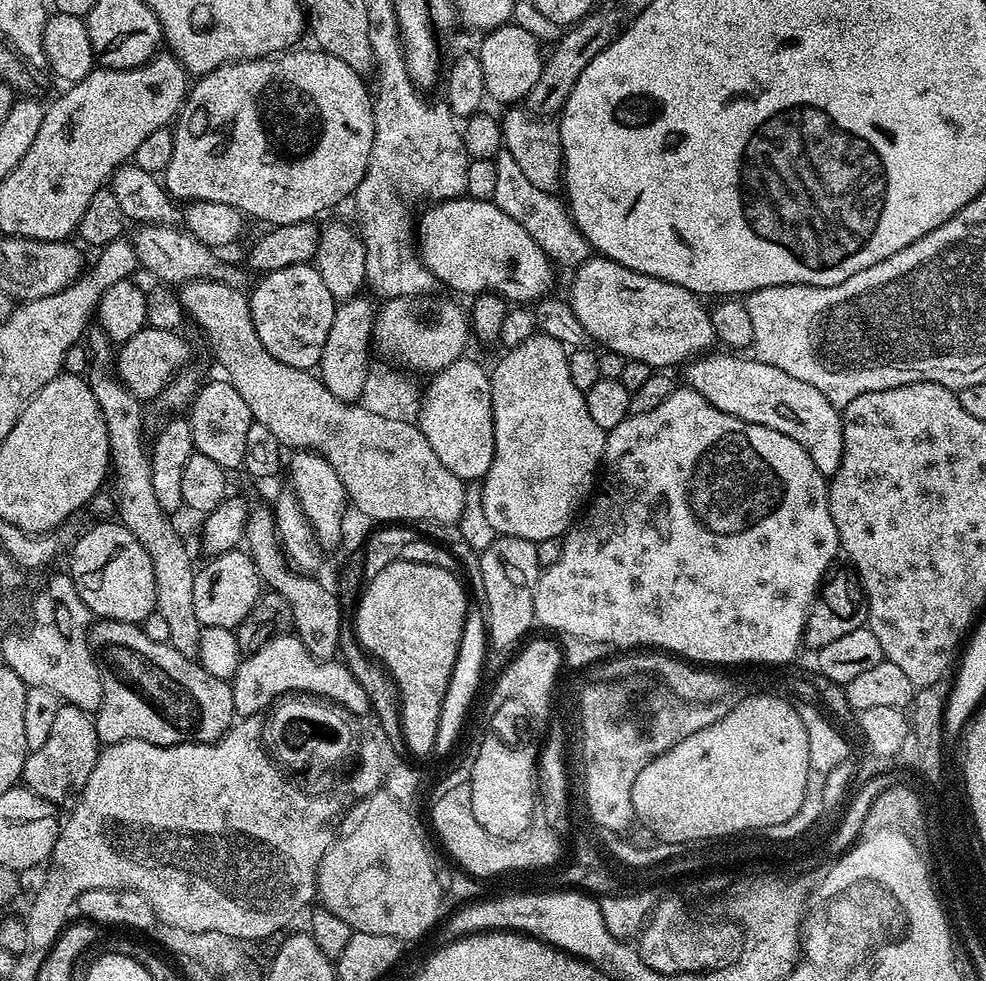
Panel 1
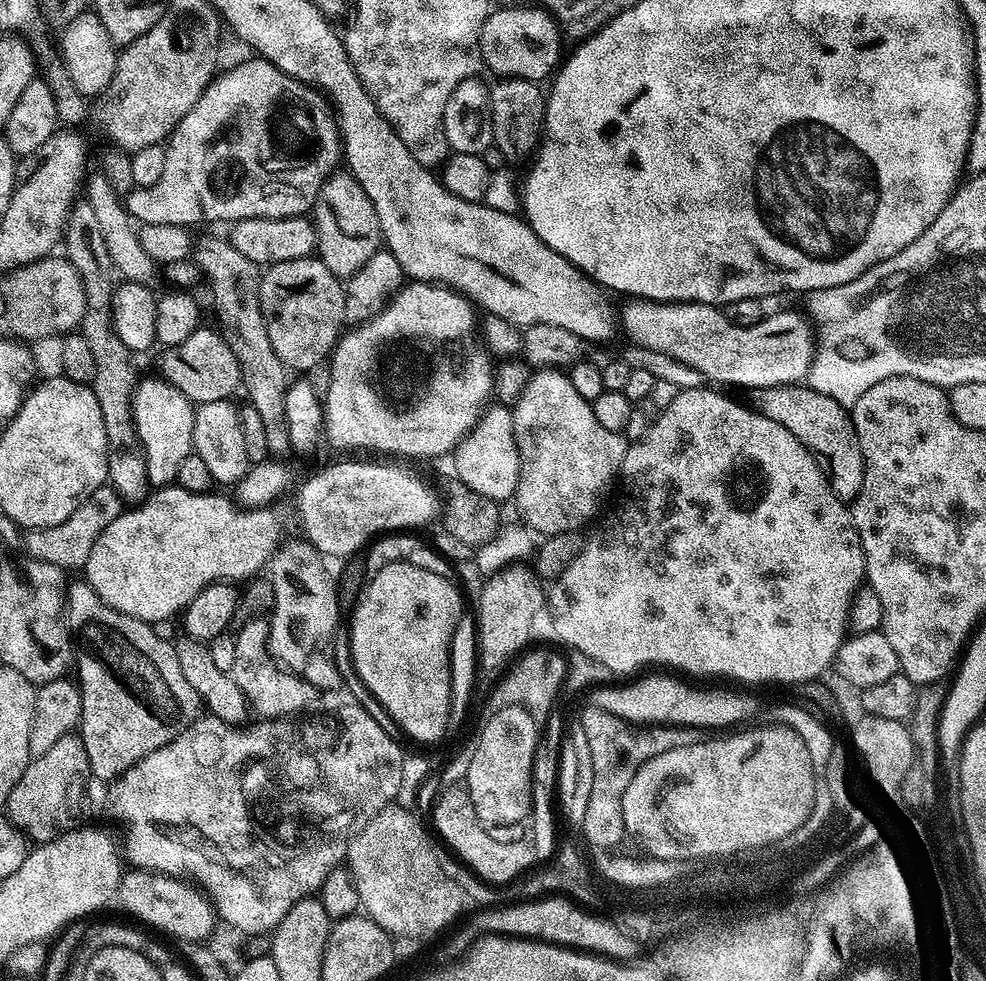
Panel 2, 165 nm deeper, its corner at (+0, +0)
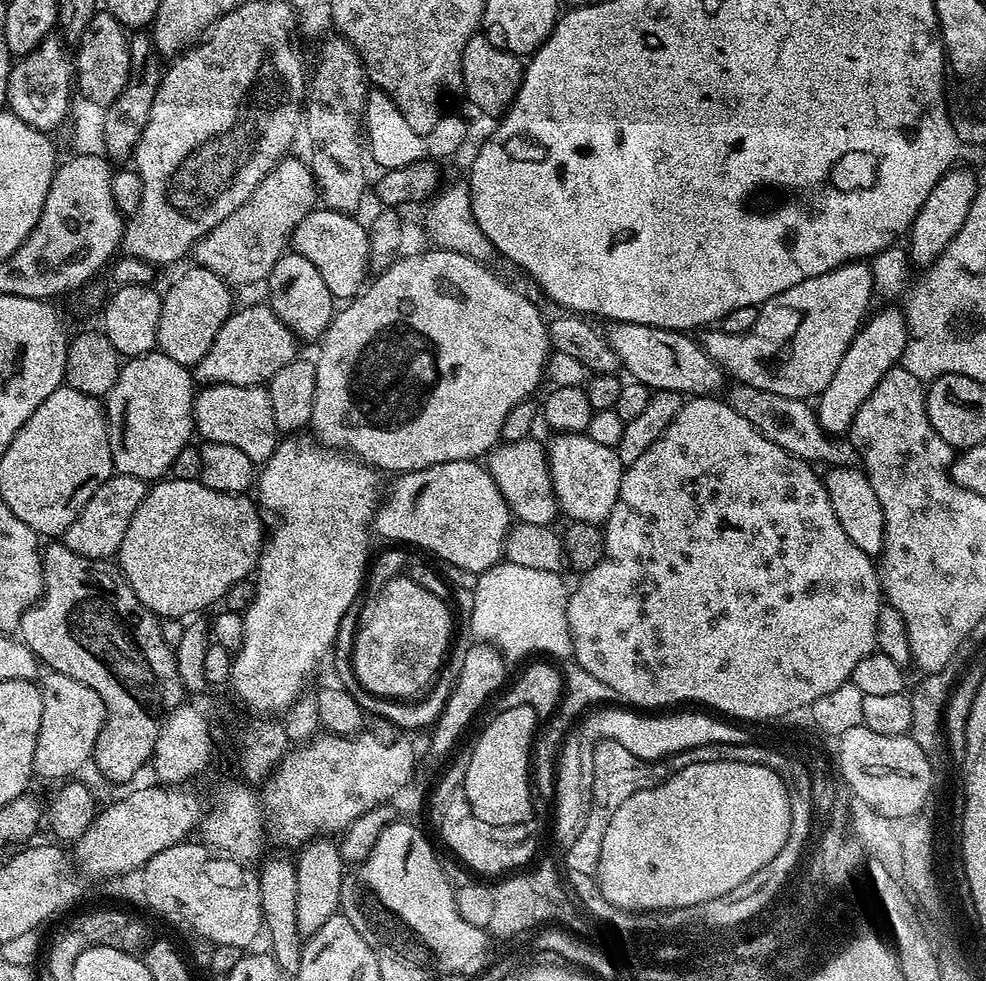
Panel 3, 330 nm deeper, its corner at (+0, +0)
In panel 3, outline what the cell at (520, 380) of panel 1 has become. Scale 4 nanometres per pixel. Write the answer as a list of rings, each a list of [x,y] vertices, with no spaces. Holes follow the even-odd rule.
[[[558,432],[551,438],[552,441],[547,441],[546,451],[552,489],[556,495],[559,511],[563,515],[565,512],[569,521],[581,520],[582,522],[603,525],[604,521],[608,519],[610,510],[614,510],[614,502],[618,498],[618,490],[622,486],[626,465],[618,458],[615,448],[602,446],[583,432]]]

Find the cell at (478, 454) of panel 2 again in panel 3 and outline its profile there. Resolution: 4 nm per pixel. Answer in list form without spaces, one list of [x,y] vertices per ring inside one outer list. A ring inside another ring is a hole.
[[[534,439],[497,443],[486,457],[486,467],[519,523],[551,525],[552,519],[558,516],[558,505],[548,469],[548,454],[545,445]]]

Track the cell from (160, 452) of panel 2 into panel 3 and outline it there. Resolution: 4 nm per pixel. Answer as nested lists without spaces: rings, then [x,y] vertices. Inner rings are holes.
[[[159,350],[133,356],[121,363],[118,382],[106,397],[108,430],[112,438],[112,467],[117,473],[130,474],[145,482],[159,481],[171,473],[174,458],[178,458],[178,450],[189,447],[191,440],[188,439],[194,436],[192,384],[193,373],[174,362],[174,358],[166,358],[166,354]]]

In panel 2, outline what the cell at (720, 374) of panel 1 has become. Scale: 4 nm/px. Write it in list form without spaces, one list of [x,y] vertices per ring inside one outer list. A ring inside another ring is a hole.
[[[807,386],[762,388],[755,396],[755,407],[763,416],[786,426],[786,430],[815,455],[833,494],[842,501],[851,502],[862,486],[864,459],[852,429],[851,415],[845,408],[834,402],[834,398],[826,398],[826,394],[818,394]]]

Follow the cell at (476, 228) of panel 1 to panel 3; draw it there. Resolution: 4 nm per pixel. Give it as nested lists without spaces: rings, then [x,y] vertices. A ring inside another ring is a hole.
[[[612,322],[607,325],[606,337],[611,350],[614,350],[614,353],[617,354],[617,358],[620,359],[620,368],[623,369],[624,372],[625,370],[628,371],[629,373],[627,375],[631,377],[631,379],[638,381],[640,384],[645,384],[647,388],[651,388],[657,392],[670,390],[671,392],[678,392],[685,397],[691,398],[694,396],[711,396],[719,393],[718,390],[720,387],[722,387],[721,389],[725,387],[724,380],[726,381],[726,373],[724,369],[716,365],[714,358],[710,358],[710,354],[706,354],[703,343],[701,343],[699,339],[691,340],[693,337],[687,332],[675,332],[669,328],[659,328],[658,326],[642,326],[638,322]]]

